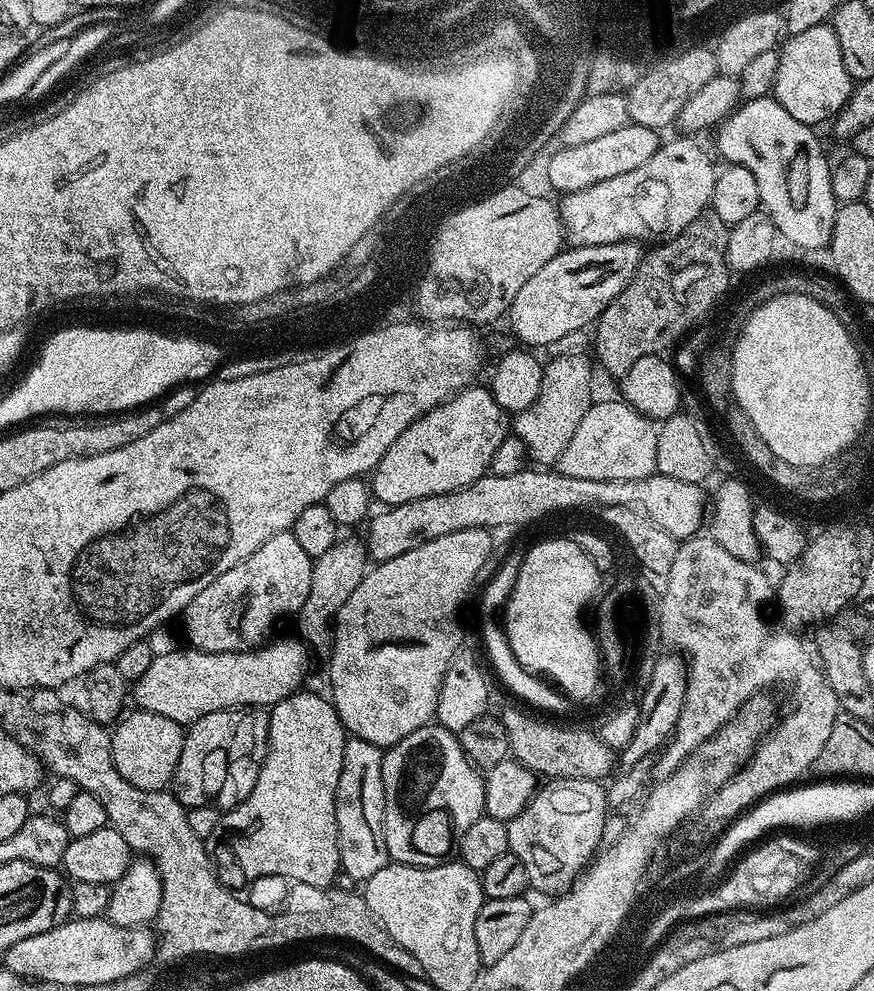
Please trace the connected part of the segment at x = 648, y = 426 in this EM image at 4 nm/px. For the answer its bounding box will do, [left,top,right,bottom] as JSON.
[558,398,657,480]

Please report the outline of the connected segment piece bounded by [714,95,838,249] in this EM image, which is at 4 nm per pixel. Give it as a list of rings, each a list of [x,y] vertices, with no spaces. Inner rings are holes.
[[[771,95],[747,99],[731,112],[725,120],[721,120],[715,129],[716,148],[725,156],[728,164],[746,166],[758,178],[758,194],[763,211],[776,223],[776,231],[784,236],[796,248],[824,248],[832,243],[834,218],[838,202],[832,189],[832,164],[816,137],[817,129],[810,124],[798,122]]]

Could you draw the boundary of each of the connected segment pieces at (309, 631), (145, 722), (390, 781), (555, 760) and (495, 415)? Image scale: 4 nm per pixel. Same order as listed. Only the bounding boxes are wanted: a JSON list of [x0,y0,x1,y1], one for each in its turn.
[[298,539,368,650],[111,710,185,792],[382,722,484,868],[498,708,614,780],[370,386,510,506]]

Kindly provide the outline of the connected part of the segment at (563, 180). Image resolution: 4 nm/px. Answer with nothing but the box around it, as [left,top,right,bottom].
[548,122,662,194]

